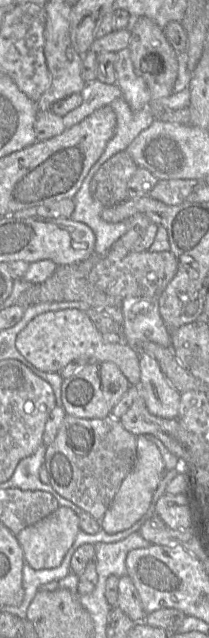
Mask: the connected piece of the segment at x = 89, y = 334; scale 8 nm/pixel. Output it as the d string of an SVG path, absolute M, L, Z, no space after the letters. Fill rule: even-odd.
M79 309L48 311L36 316L17 335L16 348L28 361L44 372L60 372L70 362L85 358L90 361L113 362L130 385L140 384L138 351L125 341L106 342L87 313Z

